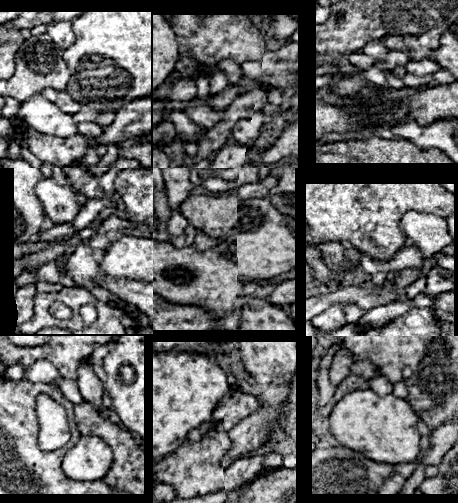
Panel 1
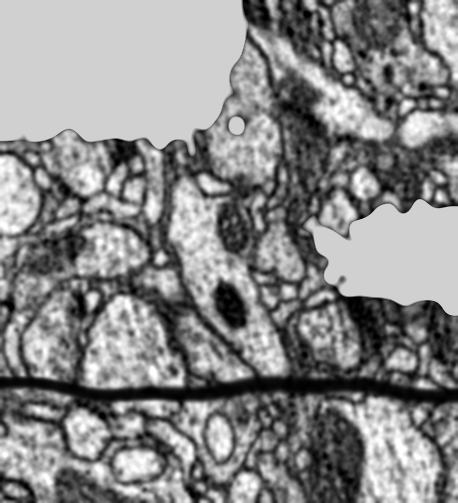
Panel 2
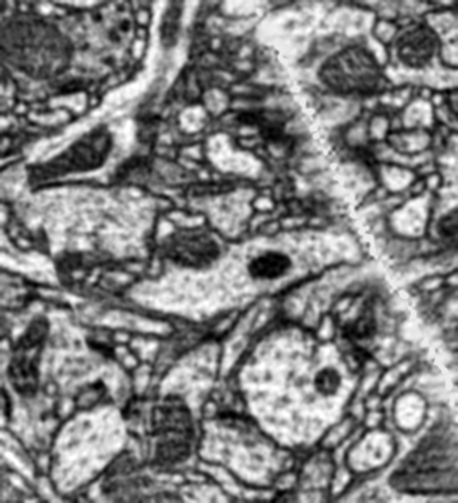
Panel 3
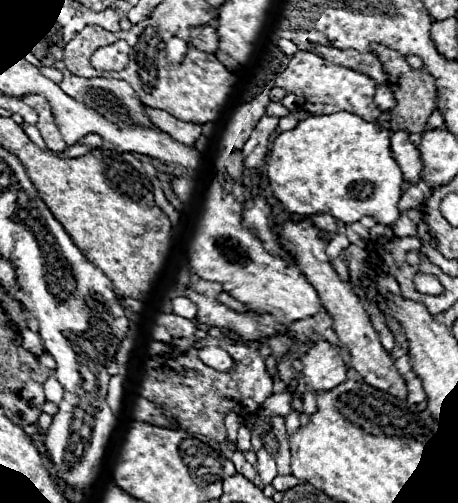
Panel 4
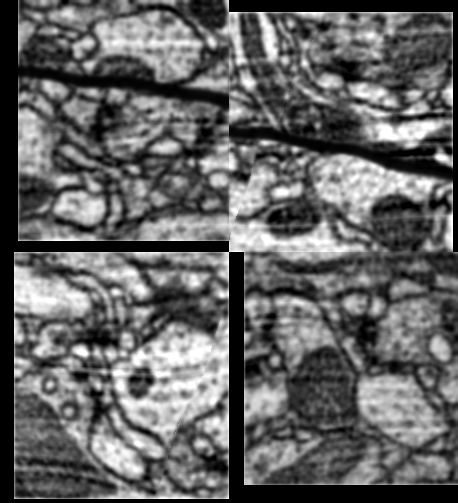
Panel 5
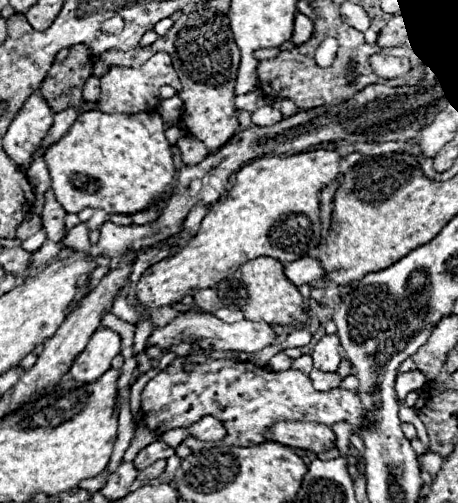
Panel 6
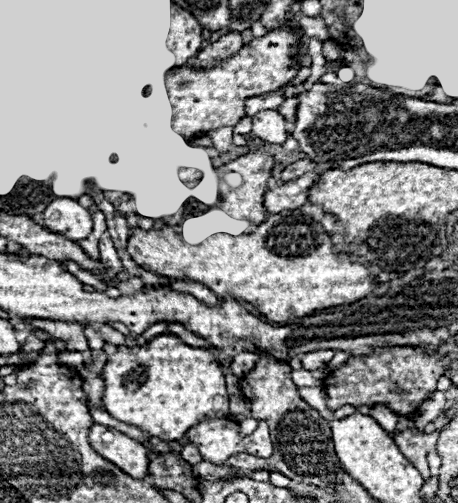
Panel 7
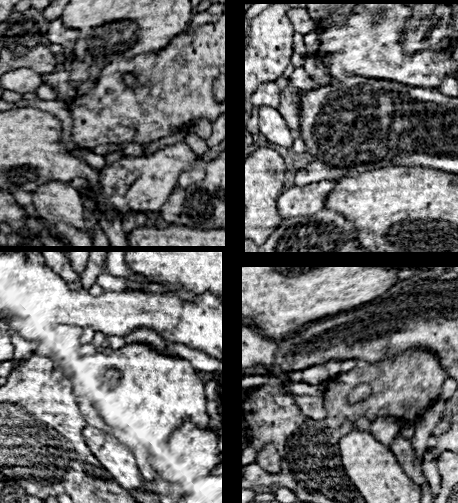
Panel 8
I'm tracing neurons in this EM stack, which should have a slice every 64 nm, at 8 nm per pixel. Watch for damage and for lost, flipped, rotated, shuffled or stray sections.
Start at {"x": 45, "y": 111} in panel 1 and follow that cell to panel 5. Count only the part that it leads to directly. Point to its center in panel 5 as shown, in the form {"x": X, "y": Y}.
{"x": 54, "y": 87}

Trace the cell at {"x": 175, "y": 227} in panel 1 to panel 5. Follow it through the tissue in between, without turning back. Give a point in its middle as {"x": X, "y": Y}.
{"x": 219, "y": 181}

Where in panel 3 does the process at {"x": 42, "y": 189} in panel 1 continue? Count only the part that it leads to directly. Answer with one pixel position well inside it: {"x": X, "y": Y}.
{"x": 409, "y": 221}

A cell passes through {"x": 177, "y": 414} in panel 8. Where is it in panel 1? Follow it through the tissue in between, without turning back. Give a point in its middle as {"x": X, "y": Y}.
{"x": 174, "y": 391}

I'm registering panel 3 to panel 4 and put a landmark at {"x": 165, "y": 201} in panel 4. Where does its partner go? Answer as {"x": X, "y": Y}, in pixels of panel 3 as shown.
{"x": 108, "y": 270}

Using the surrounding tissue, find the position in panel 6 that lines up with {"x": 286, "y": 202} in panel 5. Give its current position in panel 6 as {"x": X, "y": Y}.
{"x": 289, "y": 257}

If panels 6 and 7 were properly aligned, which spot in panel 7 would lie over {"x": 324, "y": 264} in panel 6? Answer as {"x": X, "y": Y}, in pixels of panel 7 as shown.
{"x": 306, "y": 197}

